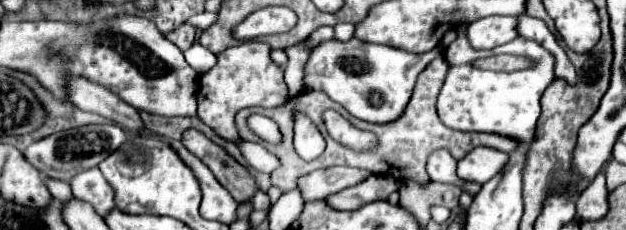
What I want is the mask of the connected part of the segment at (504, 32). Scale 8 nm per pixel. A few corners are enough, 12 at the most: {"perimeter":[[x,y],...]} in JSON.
{"perimeter":[[482,17],[468,27],[474,49],[518,37],[518,17]]}

